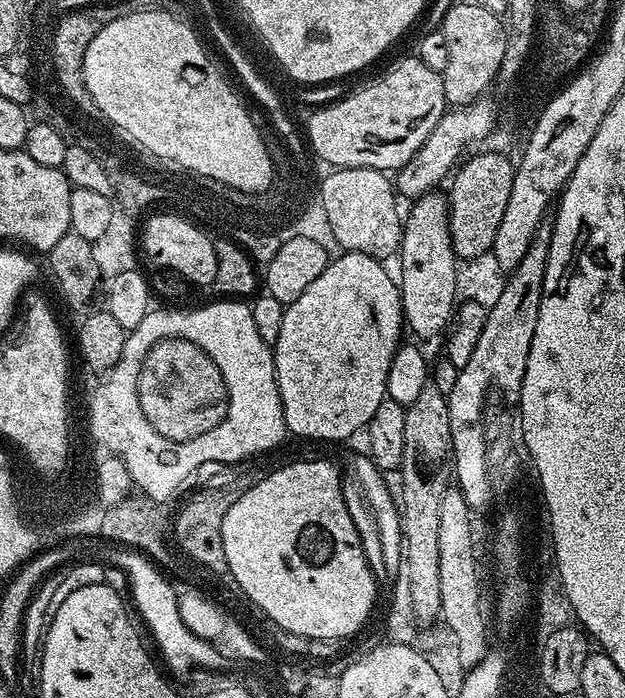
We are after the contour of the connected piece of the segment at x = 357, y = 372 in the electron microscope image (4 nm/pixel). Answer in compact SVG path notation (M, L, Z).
M361 252L337 255L302 290L301 296L285 307L274 355L284 427L291 435L293 432L308 440L344 440L359 428L367 429L374 410L386 399L386 374L393 354L402 343L400 328L402 332L405 323L397 281L380 264L383 263L377 257Z

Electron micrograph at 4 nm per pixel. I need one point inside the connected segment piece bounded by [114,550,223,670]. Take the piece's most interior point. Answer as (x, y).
(151, 593)

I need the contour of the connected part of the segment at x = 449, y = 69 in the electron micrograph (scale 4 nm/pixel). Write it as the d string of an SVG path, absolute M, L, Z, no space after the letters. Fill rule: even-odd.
M467 2L453 3L438 31L446 38L450 58L446 61L444 99L449 105L474 104L485 95L491 84L497 83L499 67L505 57L509 33L501 17L490 14L483 6L470 6Z

